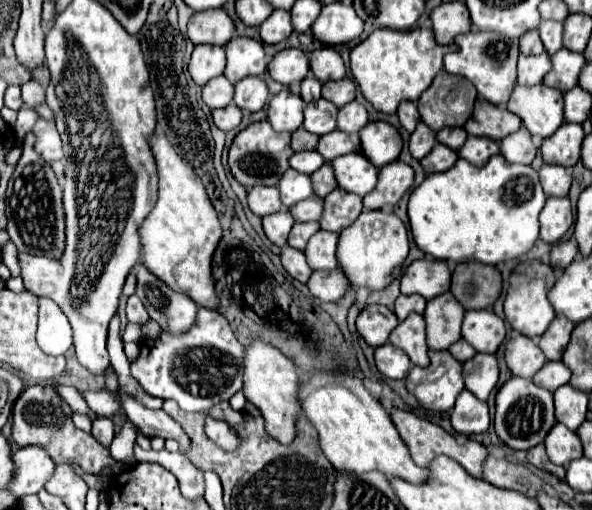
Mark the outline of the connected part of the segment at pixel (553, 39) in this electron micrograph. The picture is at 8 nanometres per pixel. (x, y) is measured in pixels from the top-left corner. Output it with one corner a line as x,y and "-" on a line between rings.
542,21
538,27
540,39
548,51
548,55
556,53
562,47
562,23
556,21

